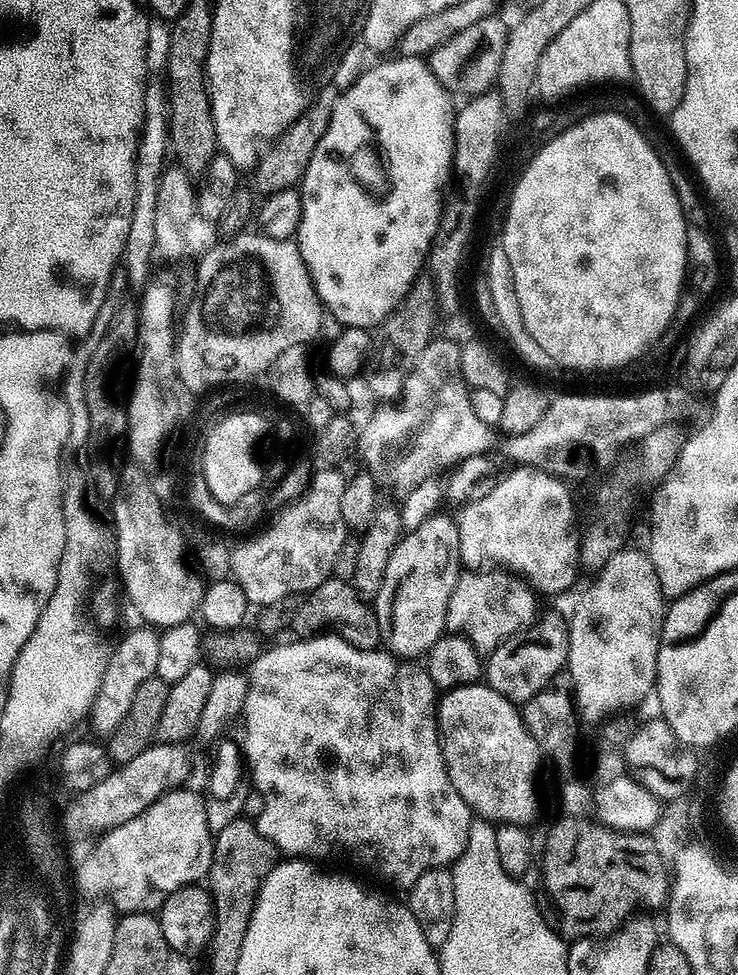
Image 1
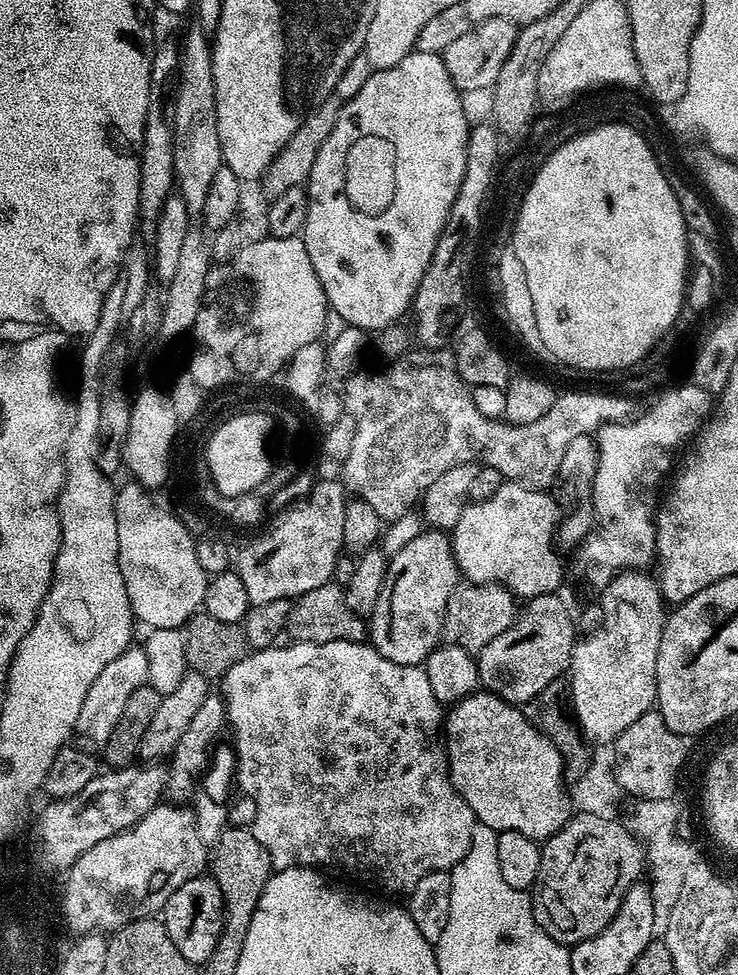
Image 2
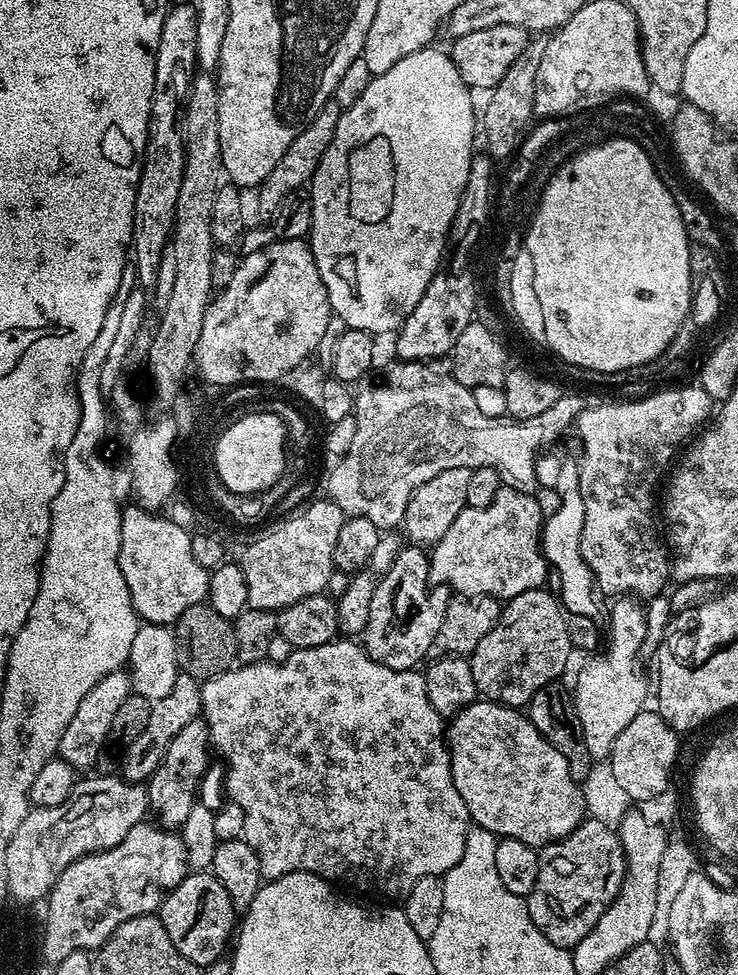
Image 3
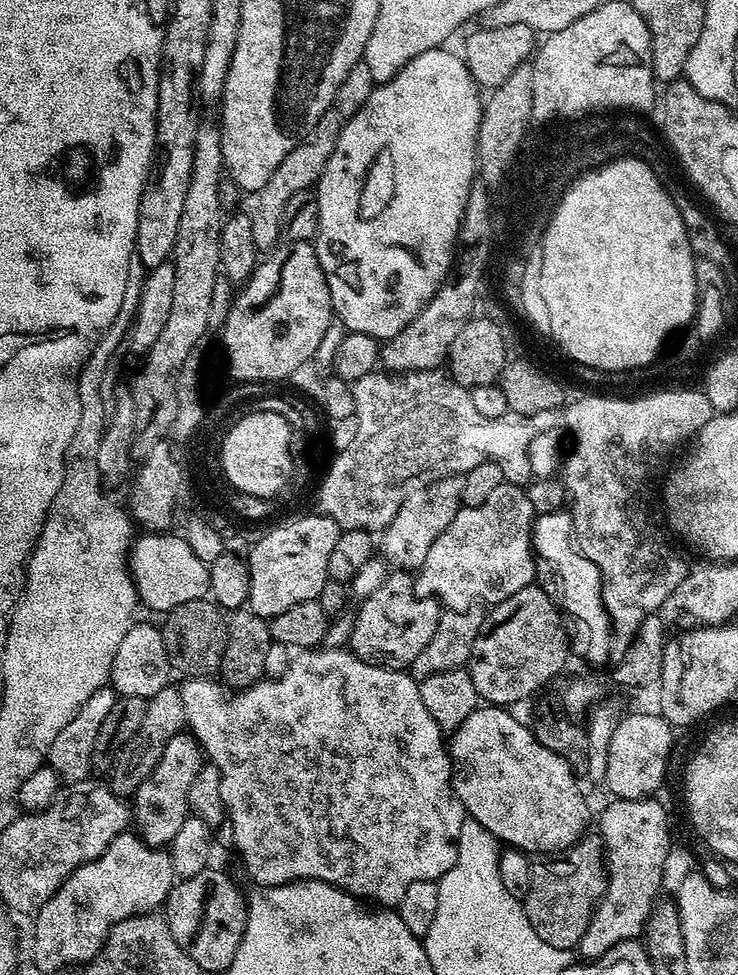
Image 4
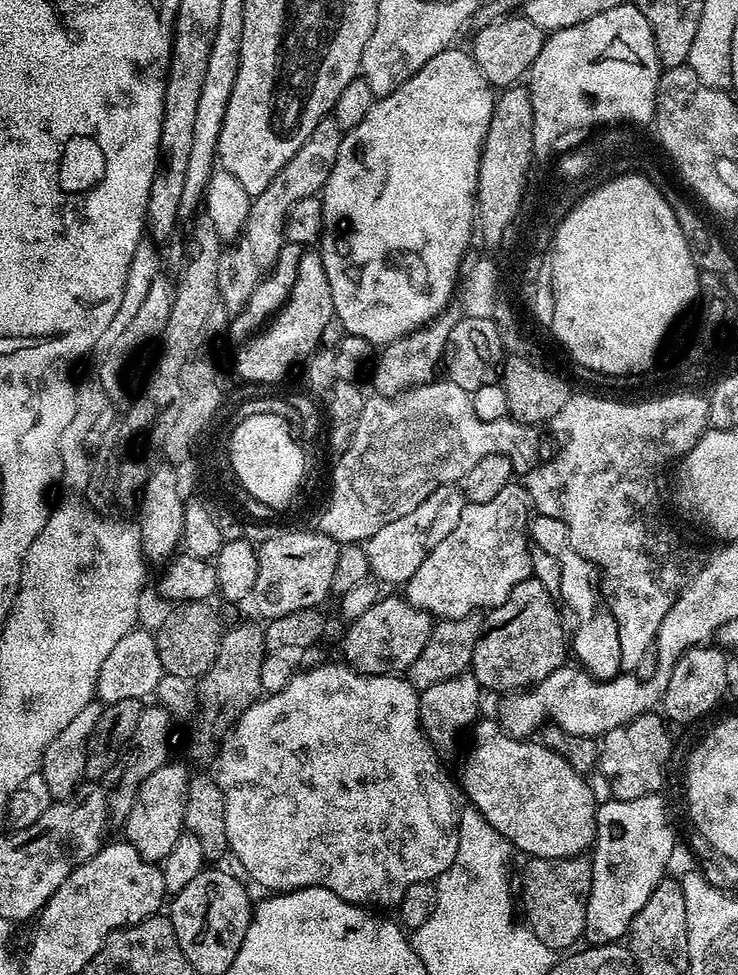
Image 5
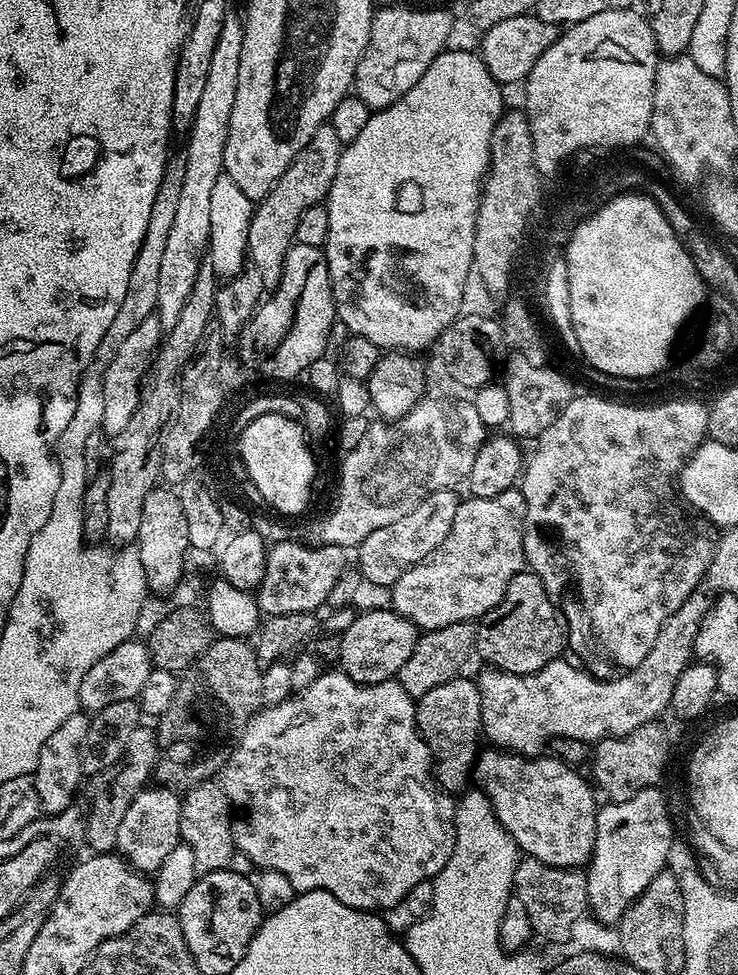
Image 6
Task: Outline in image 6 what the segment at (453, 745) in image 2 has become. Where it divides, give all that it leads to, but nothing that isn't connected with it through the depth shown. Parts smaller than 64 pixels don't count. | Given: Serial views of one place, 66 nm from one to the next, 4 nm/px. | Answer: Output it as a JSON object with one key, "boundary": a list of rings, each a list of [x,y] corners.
{"boundary":[[[488,746],[477,755],[474,765],[474,780],[488,795],[492,809],[502,826],[514,838],[517,848],[524,856],[546,862],[559,868],[583,869],[592,859],[596,841],[596,813],[593,785],[579,776],[571,764],[563,764],[555,755],[519,756],[517,752],[505,752],[495,746]]]}

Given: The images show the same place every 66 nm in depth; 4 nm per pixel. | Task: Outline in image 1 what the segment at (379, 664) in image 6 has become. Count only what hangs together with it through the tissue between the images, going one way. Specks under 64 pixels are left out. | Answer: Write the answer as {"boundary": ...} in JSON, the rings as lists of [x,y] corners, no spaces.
{"boundary":[[[442,515],[430,516],[416,530],[401,535],[389,556],[381,589],[374,599],[383,647],[397,658],[423,657],[446,632],[446,606],[462,565],[458,523],[453,517],[451,520]]]}

